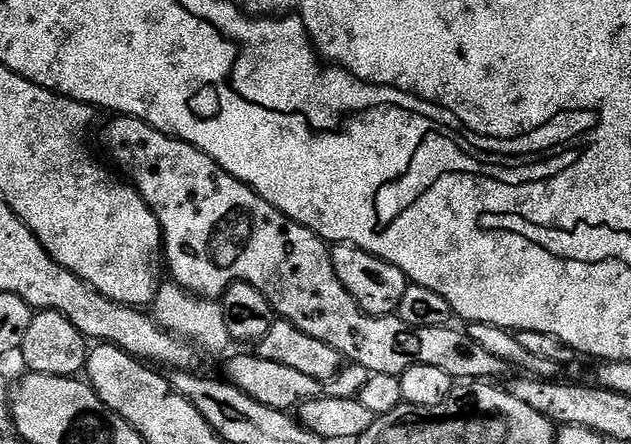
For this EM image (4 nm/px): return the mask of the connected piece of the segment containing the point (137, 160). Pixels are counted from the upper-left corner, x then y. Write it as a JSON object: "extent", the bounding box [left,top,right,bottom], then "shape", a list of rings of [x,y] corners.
{"extent":[102,115,508,381],"shape":[[[118,115],[111,119],[114,120],[102,131],[102,143],[110,150],[111,157],[122,166],[123,172],[121,171],[121,174],[137,189],[140,197],[150,206],[152,213],[158,219],[158,224],[162,226],[164,263],[168,268],[169,278],[173,282],[179,283],[185,291],[201,295],[203,299],[218,299],[234,283],[252,285],[270,302],[270,307],[279,320],[296,325],[296,329],[308,333],[308,337],[316,337],[316,341],[324,341],[324,345],[332,345],[332,349],[339,351],[350,363],[359,363],[361,367],[368,369],[371,373],[388,373],[399,376],[404,373],[404,369],[408,369],[412,365],[436,365],[436,369],[444,369],[444,373],[448,373],[456,381],[494,381],[497,380],[497,375],[508,371],[507,363],[500,361],[500,357],[492,357],[492,353],[488,353],[481,345],[476,345],[476,341],[472,341],[472,337],[465,330],[457,331],[457,326],[451,325],[440,329],[416,329],[405,323],[403,319],[398,318],[397,314],[369,315],[364,313],[358,308],[356,301],[348,293],[348,289],[344,289],[344,285],[340,285],[340,277],[336,277],[336,269],[332,269],[330,247],[319,235],[312,233],[304,225],[292,221],[284,213],[277,211],[271,203],[261,199],[251,187],[247,187],[245,183],[241,183],[236,177],[229,175],[219,163],[212,161],[212,157],[208,157],[200,149],[188,145],[184,140],[173,139],[171,135],[157,131],[143,119],[132,119],[128,115]]]}

